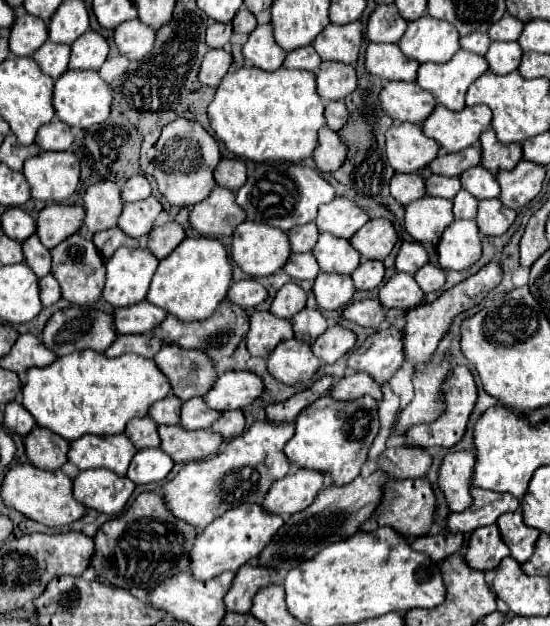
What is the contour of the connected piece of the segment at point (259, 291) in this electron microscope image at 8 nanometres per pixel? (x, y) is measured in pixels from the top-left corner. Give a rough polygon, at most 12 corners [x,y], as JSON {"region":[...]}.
{"region":[[253,278],[231,284],[227,300],[255,308],[267,290]]}

